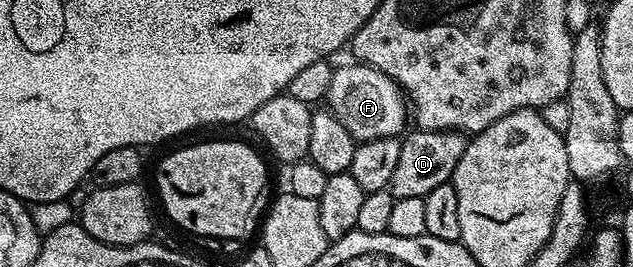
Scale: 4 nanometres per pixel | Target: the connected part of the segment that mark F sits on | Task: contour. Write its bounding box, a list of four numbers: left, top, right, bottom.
[327,60,407,142]

